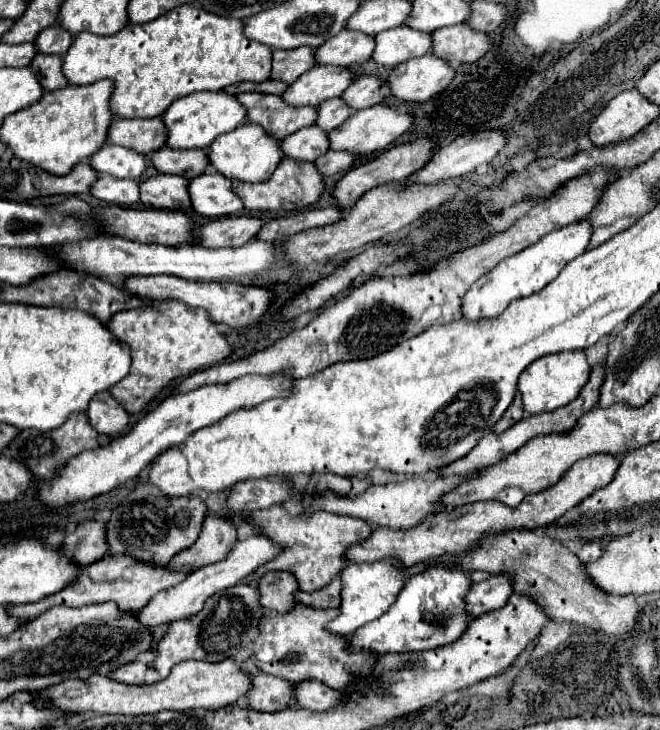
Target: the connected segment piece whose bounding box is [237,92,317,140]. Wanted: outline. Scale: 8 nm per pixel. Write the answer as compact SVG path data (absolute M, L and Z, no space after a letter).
M249 92L249 94L237 94L237 100L247 110L247 122L263 126L265 132L271 134L275 140L283 140L285 136L315 122L317 108L287 106L281 100L281 96L277 98L259 92Z

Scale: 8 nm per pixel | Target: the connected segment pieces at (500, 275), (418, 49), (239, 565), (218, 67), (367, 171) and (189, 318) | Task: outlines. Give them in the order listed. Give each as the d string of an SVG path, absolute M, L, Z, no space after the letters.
M589 218L577 220L573 224L567 224L565 228L559 228L547 236L543 236L537 244L521 250L519 254L499 262L491 272L481 276L463 298L463 316L467 320L479 320L479 318L491 318L499 316L513 300L529 296L545 288L551 280L559 276L559 272L577 256L585 254L591 242L593 226Z
M399 26L393 30L379 32L375 36L375 48L371 60L385 68L393 68L403 60L427 54L431 48L431 36L425 32L415 32L411 28Z
M245 512L241 516L241 521L237 525L237 544L235 548L231 550L231 554L221 560L221 562L215 562L215 564L207 564L207 566L201 566L199 570L191 572L181 584L173 586L173 588L167 588L163 592L159 592L157 596L151 598L151 602L139 610L139 620L143 620L145 626L157 626L157 624L167 624L167 622L173 622L173 620L181 620L183 616L193 616L195 612L199 612L205 604L207 598L211 598L215 592L221 592L225 588L229 588L231 584L237 584L239 580L251 576L251 572L255 572L255 568L275 560L279 556L279 552L283 552L283 546L277 544L275 540L271 540L269 536L263 536L263 534L253 534L248 537L247 529L253 531L253 527L245 523L245 519L250 515L250 512Z
M185 4L171 12L159 16L155 22L125 26L113 36L95 36L91 32L81 32L73 36L69 50L63 54L63 74L69 84L91 84L103 78L113 80L115 88L111 94L109 108L119 118L155 118L161 116L169 104L193 92L217 92L229 84L237 82L263 82L269 78L271 70L271 48L247 40L243 36L243 22L235 18L211 16L203 8Z
M415 140L411 144L401 144L401 146L393 146L385 152L381 152L375 160L369 160L365 164L359 164L355 166L353 170L349 170L335 186L333 186L333 192L331 196L337 200L337 208L339 210L349 210L351 204L355 204L355 200L359 200L361 194L365 194L367 190L373 190L373 188L379 188L379 186L389 186L389 184L395 184L395 182L401 182L405 180L409 174L417 172L425 162L427 162L427 156L431 152L431 144L427 144L427 140Z
M155 300L141 308L117 312L105 326L117 340L131 348L133 362L129 374L109 390L131 414L141 412L175 378L219 364L231 354L229 344L215 328L215 322L209 320L207 312L187 306L181 300Z

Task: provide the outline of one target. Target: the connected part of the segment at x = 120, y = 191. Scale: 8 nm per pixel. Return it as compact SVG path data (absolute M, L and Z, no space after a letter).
M97 174L97 180L89 188L91 196L107 204L133 206L139 202L139 182L137 180L119 180L107 174Z

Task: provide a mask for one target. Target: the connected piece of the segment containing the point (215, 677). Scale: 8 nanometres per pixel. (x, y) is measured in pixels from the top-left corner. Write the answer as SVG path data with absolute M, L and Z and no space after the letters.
M233 658L223 662L205 662L205 660L187 660L177 664L171 674L155 684L143 686L127 686L107 676L91 676L91 680L65 680L63 684L51 686L41 692L35 700L37 706L53 704L65 712L103 712L103 714L155 714L161 710L219 710L235 704L241 696L251 690L251 674L243 670Z

